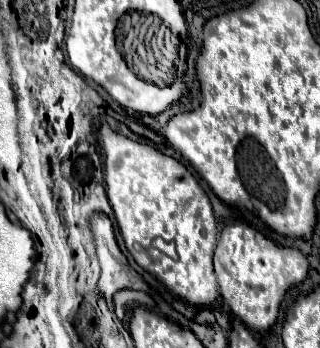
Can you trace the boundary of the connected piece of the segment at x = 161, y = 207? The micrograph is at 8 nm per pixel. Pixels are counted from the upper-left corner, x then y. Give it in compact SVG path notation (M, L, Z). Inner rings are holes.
M107 123L99 127L99 141L105 153L105 191L133 259L181 299L193 305L213 303L219 295L213 271L217 221L207 193L183 163L145 143L131 141ZM157 237L177 243L179 261L169 261L153 247Z

